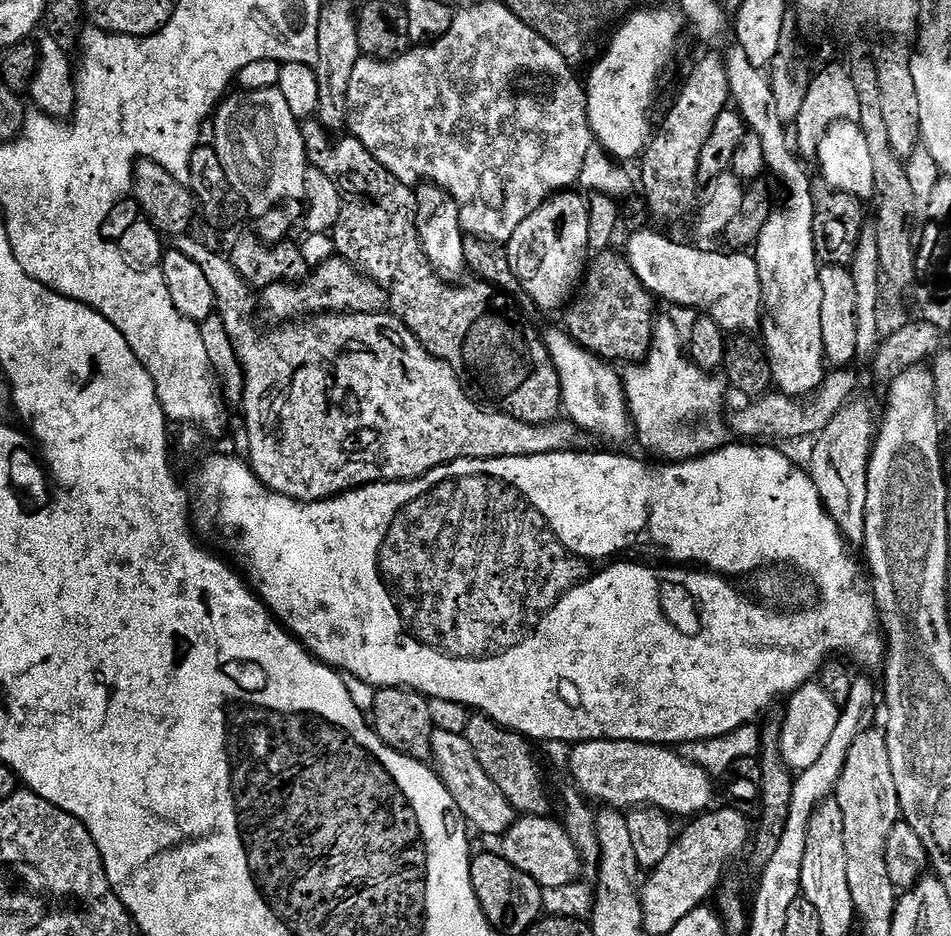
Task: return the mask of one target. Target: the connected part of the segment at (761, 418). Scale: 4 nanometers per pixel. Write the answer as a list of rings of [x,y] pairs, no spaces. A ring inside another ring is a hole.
[[[835,369],[826,377],[811,399],[812,406],[778,392],[770,392],[764,398],[753,401],[748,409],[734,418],[732,432],[748,442],[776,442],[772,440],[798,440],[815,437],[833,420],[834,416],[849,403],[858,386],[858,378],[851,369]],[[833,372],[833,373],[832,373]],[[754,439],[754,440],[752,440]],[[768,439],[768,440],[764,440]]]

